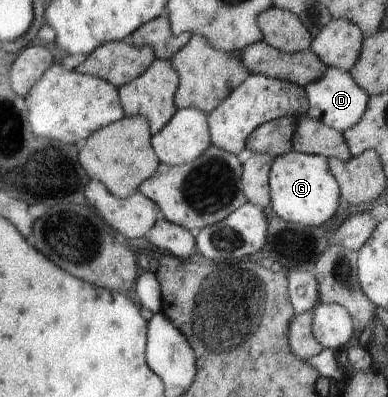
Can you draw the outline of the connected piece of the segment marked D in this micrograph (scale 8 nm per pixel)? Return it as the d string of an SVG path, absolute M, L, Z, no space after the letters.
M328 67L323 78L305 85L304 89L307 100L309 100L307 115L341 133L344 133L351 126L355 126L367 110L369 96L364 90L361 90L360 86L357 86L349 71Z

